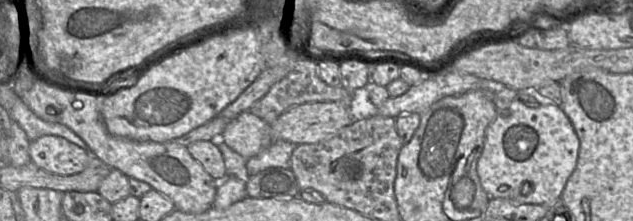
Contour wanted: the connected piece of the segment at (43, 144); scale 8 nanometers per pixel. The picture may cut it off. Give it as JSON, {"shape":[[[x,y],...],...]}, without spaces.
{"shape":[[[54,135],[42,136],[29,144],[31,162],[47,172],[62,176],[75,175],[85,170],[92,155],[91,151]]]}

